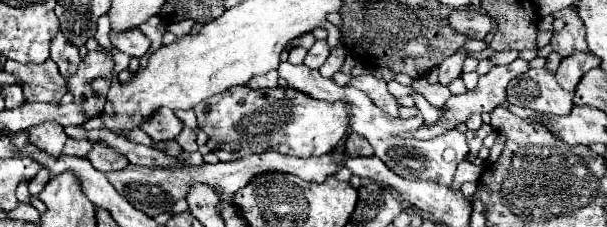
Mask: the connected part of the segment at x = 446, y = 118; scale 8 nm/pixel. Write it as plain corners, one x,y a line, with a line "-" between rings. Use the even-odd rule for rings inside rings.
517,58
515,62
511,62
511,64
507,64
507,66
493,66
487,74
479,76
479,84
477,84
475,90
465,92
465,94
461,94
461,96
451,96
451,98
445,102
445,106
443,106
443,114
439,116
439,120
437,120
435,124
431,124
431,126
423,124
419,130
415,130
415,132
407,132
407,134
403,134
403,136
405,136
405,138
417,138
417,140
429,140
429,138
441,136
441,134
445,134
447,130
455,128
457,124
465,122
465,120
467,120
471,114
475,114
475,112
477,112
477,114
491,112
493,108
501,106
501,104
507,100
507,94
505,94
507,82
513,80
515,76
519,76
519,74
525,72
525,70
529,70
529,62
525,62
525,60
521,60
521,58

